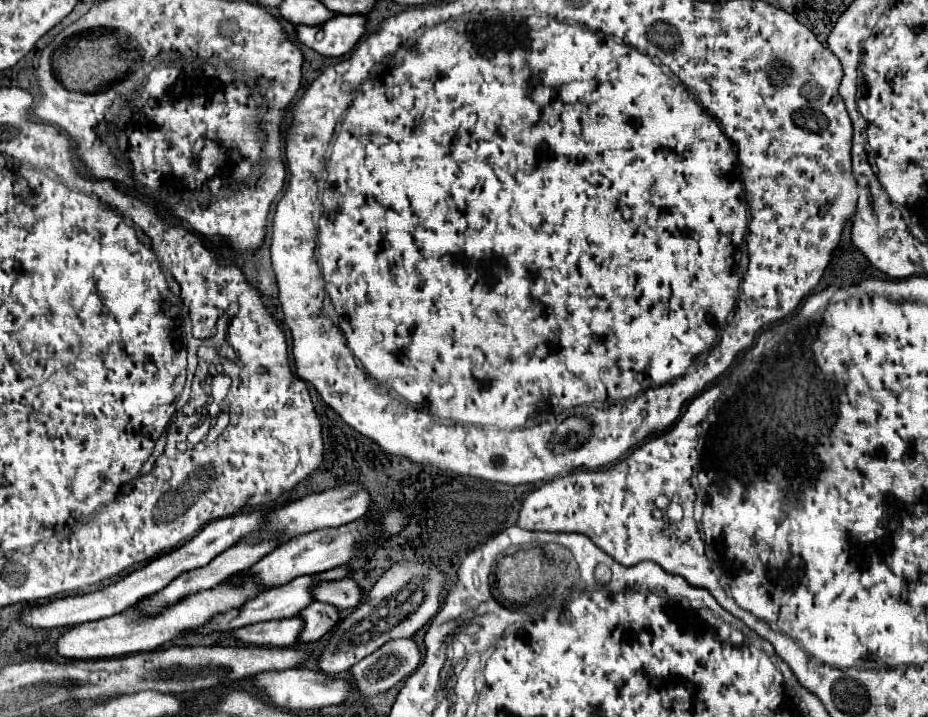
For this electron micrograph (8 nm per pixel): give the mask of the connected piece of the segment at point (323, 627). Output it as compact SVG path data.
M310 602L304 610L300 610L298 618L304 620L304 626L298 634L298 642L308 644L320 640L326 632L334 628L334 624L338 622L338 610L330 604Z

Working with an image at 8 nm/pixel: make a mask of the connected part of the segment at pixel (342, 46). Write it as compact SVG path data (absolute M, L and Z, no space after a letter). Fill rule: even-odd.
M338 14L316 26L296 26L296 36L304 46L312 48L314 52L328 58L338 58L348 54L356 46L356 42L364 34L364 24L364 16Z

